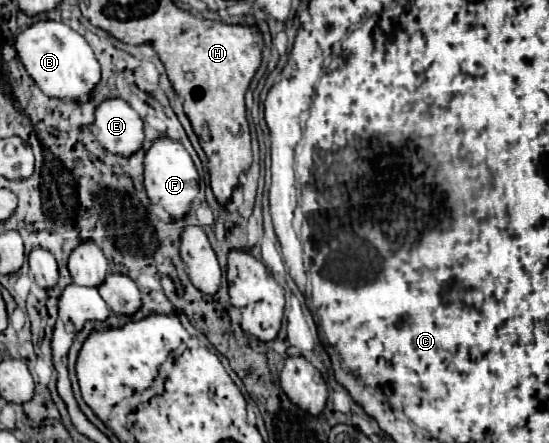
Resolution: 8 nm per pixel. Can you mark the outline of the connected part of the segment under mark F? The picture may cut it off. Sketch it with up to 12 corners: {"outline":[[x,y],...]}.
{"outline":[[160,138],[144,158],[150,202],[172,220],[192,210],[198,172],[180,142]]}

